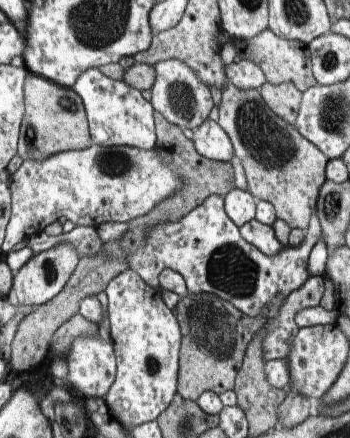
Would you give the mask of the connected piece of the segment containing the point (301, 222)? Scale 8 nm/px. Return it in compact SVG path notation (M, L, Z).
M227 83L222 90L222 103L218 107L220 117L217 121L233 146L234 156L238 157L244 168L249 192L256 203L261 200L269 202L275 210L277 219L283 220L290 228L306 230L312 213L316 212L319 190L325 183L325 168L329 160L324 153L305 139L292 124L288 124L273 113L263 101L256 89L238 90L232 83Z

